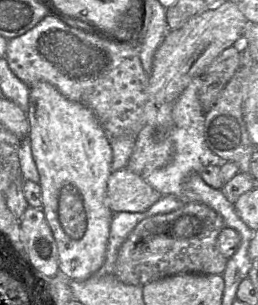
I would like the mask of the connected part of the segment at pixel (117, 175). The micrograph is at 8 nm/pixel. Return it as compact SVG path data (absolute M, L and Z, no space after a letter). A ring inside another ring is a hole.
M128 168L113 171L107 182L105 204L114 213L144 212L155 204L162 193Z

